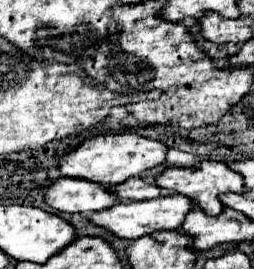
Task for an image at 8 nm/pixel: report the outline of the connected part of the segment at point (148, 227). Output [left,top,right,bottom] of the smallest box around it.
[88,194,192,240]

